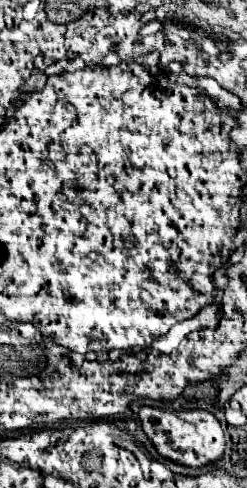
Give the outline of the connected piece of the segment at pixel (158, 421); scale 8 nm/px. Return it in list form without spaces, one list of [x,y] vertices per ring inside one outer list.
[[[140,406],[138,416],[142,420],[144,432],[154,442],[158,454],[166,456],[168,460],[198,468],[202,464],[222,458],[222,454],[224,454],[224,430],[222,430],[218,418],[208,410],[202,410],[202,408],[166,410],[166,408]]]

